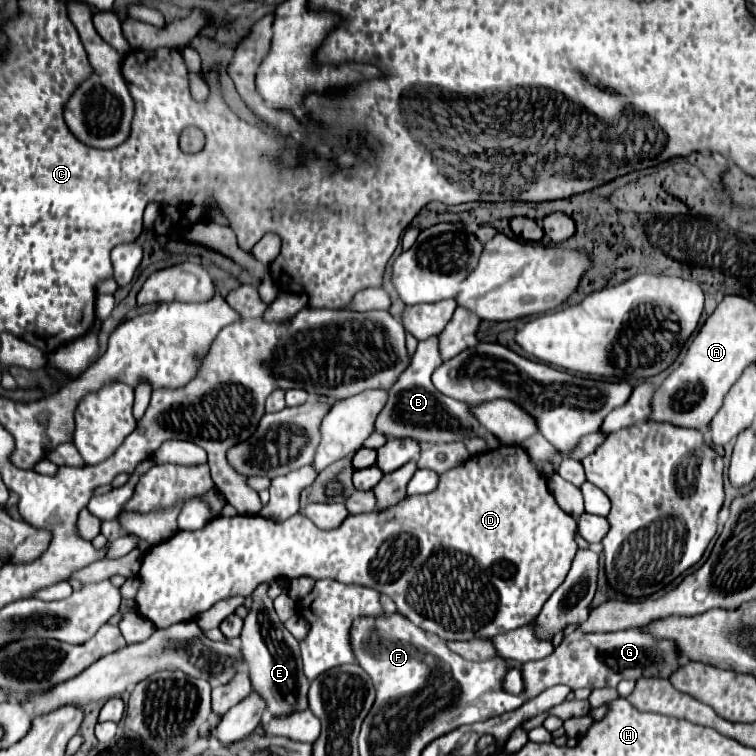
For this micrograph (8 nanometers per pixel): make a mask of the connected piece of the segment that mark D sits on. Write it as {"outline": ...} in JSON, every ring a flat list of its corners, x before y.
{"outline":[[519,445,513,447,497,447,479,455,469,457,465,463,445,471,439,475,439,485,435,491,427,493,427,495,413,495,413,497,405,497,401,503,397,503,397,507,389,507,389,511,373,511,373,513,361,513,361,515,349,515,337,529,331,531,323,531,319,527,315,527,305,515,297,513,293,517,289,517,283,523,273,523,269,519,261,519,255,515,235,515,235,517,215,517,213,521,209,521,201,531,177,531,177,535,173,535,169,541,155,545,141,563,141,589,135,597,137,607,141,611,143,617,147,617,157,629,169,627,173,623,181,623,181,621,191,621,195,619,201,611,207,611,209,607,213,607,217,601,221,599,229,599,229,597,249,597,249,593,265,581,275,581,277,577,285,577,285,579,295,579,295,577,313,577,313,579,333,579,339,583,353,583,353,585,365,585,371,587,379,593,389,595,395,605,397,611,401,615,405,615,409,621,413,621,417,627,435,633,437,637,445,639,445,641,469,641,469,639,477,639,477,637,495,637,499,633,523,627,527,623,531,623,533,619,537,619,543,603,549,599,549,595,557,589,557,585,561,585,565,581,565,575,571,567,571,561,577,553,577,543,575,543,575,519,571,515,567,515,557,501,553,499,553,495,547,489,547,479,537,471,537,467,533,467,531,457,527,455,527,451]]}

